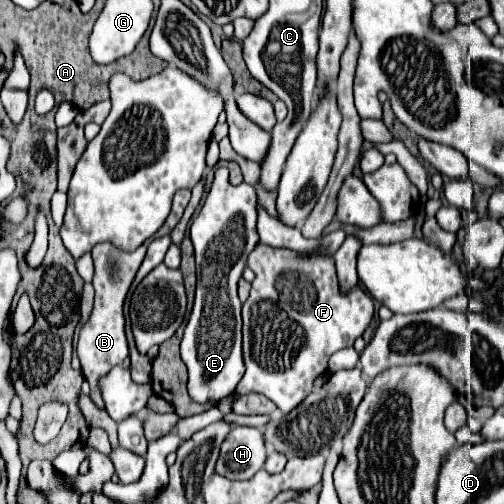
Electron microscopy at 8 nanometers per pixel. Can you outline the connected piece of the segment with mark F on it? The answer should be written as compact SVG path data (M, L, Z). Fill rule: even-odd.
M257 244L255 250L249 254L247 266L255 272L249 298L243 304L243 360L247 370L235 392L219 400L216 407L225 415L231 412L231 404L239 396L261 392L269 400L273 400L281 412L291 412L291 408L301 404L301 400L311 392L315 376L327 370L329 356L341 348L353 346L355 338L365 332L365 328L373 320L373 300L361 286L355 286L347 296L339 296L335 262L331 256L297 258L297 254L291 250L267 248L265 244Z

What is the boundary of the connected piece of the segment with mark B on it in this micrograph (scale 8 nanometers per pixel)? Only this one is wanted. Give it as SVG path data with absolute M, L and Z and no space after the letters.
M97 244L93 254L95 274L93 274L93 286L95 286L95 304L93 312L87 320L87 324L79 332L77 342L77 356L81 362L81 370L87 378L87 382L97 390L95 378L107 374L113 366L121 364L127 356L127 340L125 340L125 320L123 320L123 300L129 292L129 286L135 278L135 272L139 264L143 262L143 256L147 252L147 244L141 244L135 252L119 252L117 248L111 248L111 244Z

